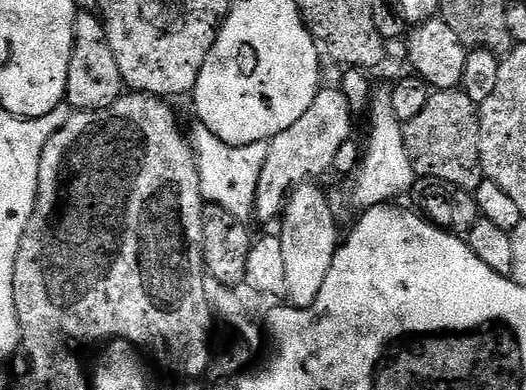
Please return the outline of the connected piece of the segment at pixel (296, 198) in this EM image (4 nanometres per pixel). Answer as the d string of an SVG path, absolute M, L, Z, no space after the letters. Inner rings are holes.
M316 183L301 184L289 194L285 202L285 211L279 217L281 232L279 239L283 246L283 263L285 269L285 292L289 296L288 303L294 308L312 308L319 290L323 290L323 282L327 282L327 274L331 271L331 262L335 258L339 247L339 236L337 240L337 220L333 217L333 208L329 200L317 189Z

